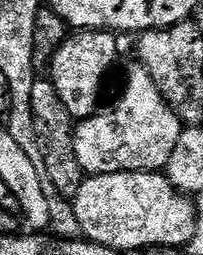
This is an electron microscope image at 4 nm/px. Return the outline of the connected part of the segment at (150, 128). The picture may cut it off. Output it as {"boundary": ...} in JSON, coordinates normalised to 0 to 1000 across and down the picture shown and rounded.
{"boundary":[[[709,271],[675,302],[626,302],[611,329],[616,369],[562,427],[522,443],[483,435],[374,478],[360,510],[369,624],[389,624],[424,682],[793,671],[872,584],[901,518],[892,451],[837,412],[754,298]]]}

